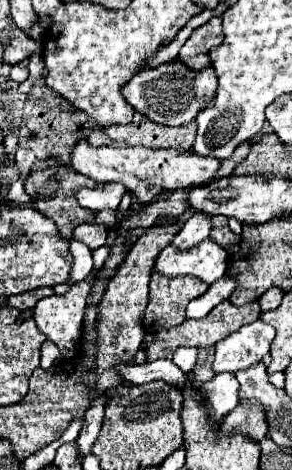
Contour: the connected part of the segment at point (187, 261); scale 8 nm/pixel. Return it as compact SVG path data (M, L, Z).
M205 239L187 251L177 251L171 245L165 247L155 259L155 271L167 277L195 275L205 283L213 283L226 273L228 259L223 247L213 239Z

